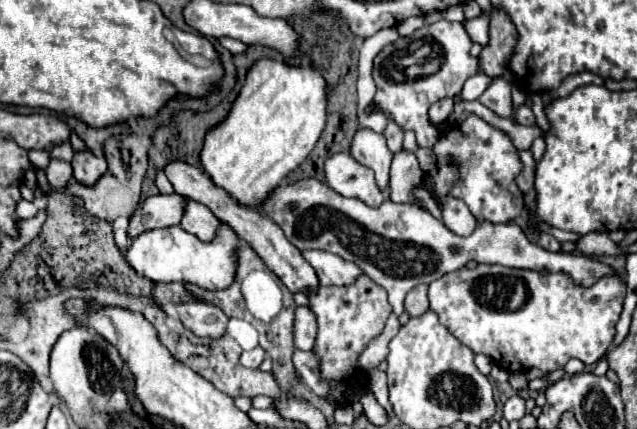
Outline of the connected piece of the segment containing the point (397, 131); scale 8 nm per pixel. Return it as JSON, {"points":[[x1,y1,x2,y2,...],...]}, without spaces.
{"points":[[389,118,383,136,387,138,387,146,389,146,389,150,391,150,393,154,397,154,397,152,403,150,403,130,399,128,399,124,397,124,395,120]]}

